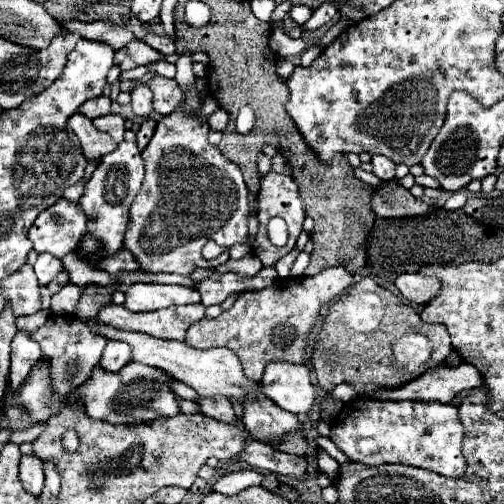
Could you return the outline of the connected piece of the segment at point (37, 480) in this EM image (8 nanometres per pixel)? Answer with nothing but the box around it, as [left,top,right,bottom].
[20,455,44,495]

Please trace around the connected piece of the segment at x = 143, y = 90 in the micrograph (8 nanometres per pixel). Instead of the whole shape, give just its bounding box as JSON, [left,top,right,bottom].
[130,83,152,117]

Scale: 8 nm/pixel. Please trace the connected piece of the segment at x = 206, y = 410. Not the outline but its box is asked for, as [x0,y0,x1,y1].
[198,397,238,423]

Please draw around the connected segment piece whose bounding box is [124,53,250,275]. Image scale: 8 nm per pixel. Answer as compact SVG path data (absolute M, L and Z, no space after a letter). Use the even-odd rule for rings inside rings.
M190 53L180 55L176 61L176 81L184 91L184 103L172 111L170 115L162 117L156 125L156 131L142 151L146 177L142 189L138 191L132 207L130 207L130 221L124 237L124 247L134 255L140 269L154 271L154 273L180 273L190 275L196 267L218 267L228 261L228 251L220 253L216 259L204 259L202 249L212 239L220 247L228 249L234 243L248 241L248 189L242 177L242 171L236 163L228 161L222 151L208 141L210 125L208 121L200 119L196 111L202 109L206 101L206 93L196 91L196 77L192 73L192 57Z

